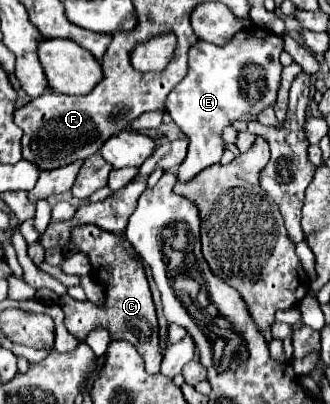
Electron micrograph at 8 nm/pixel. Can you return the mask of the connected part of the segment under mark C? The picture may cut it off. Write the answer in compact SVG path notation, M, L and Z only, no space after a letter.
M84 224L76 230L72 230L72 242L80 246L80 250L88 256L92 266L92 280L96 280L104 290L104 304L94 304L90 300L74 300L70 296L60 298L60 306L66 314L66 328L80 340L86 340L86 336L96 328L104 326L110 332L112 340L126 340L136 346L136 350L142 354L146 362L146 370L150 374L156 374L160 370L162 360L162 348L158 338L158 320L156 310L152 302L152 294L148 288L148 280L144 274L144 266L140 260L136 260L134 248L124 240L122 234L112 234L102 228L96 228L92 224Z

